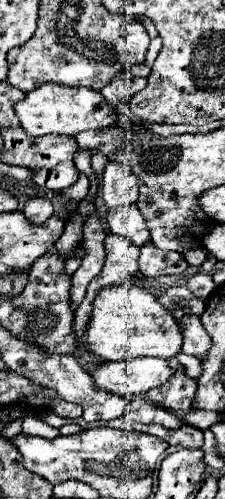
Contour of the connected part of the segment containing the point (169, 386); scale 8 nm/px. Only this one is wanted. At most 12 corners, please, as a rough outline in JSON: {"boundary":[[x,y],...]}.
{"boundary":[[176,359],[168,383],[148,391],[166,409],[188,411],[198,385]]}

